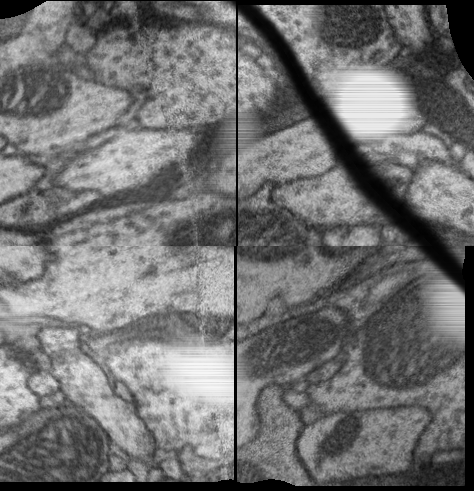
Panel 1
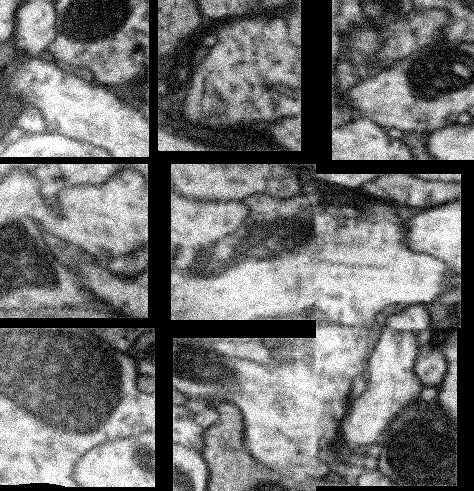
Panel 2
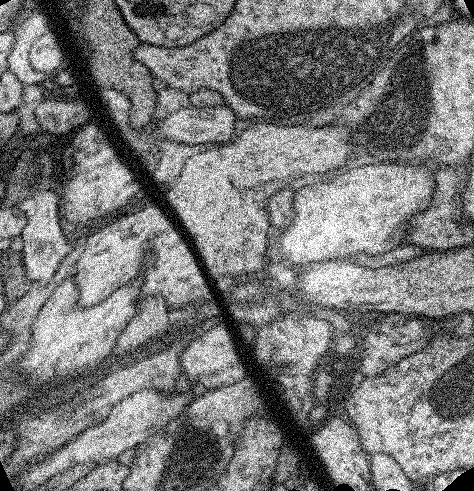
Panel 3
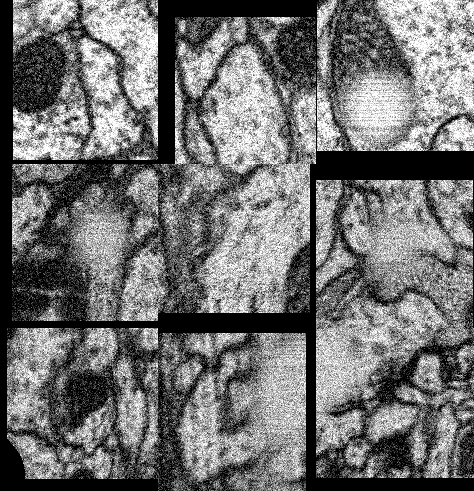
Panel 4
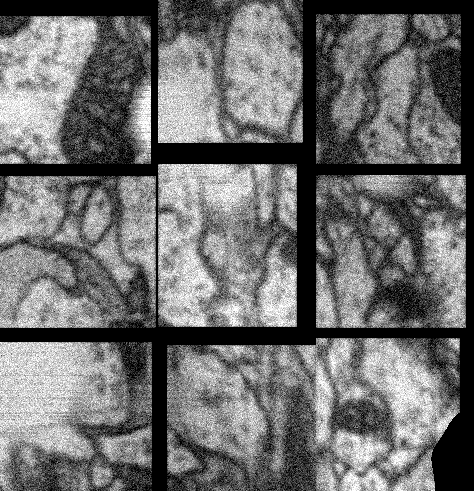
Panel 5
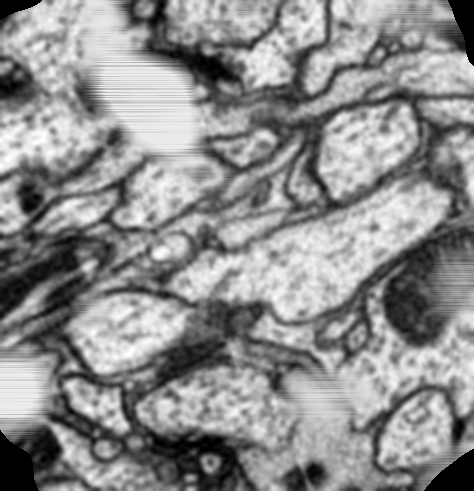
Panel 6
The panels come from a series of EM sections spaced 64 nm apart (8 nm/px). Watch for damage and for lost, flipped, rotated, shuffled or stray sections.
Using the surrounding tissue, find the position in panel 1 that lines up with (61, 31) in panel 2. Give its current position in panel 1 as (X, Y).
(380, 31)

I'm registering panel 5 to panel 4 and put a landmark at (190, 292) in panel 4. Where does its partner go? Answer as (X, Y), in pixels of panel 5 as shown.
(231, 306)

